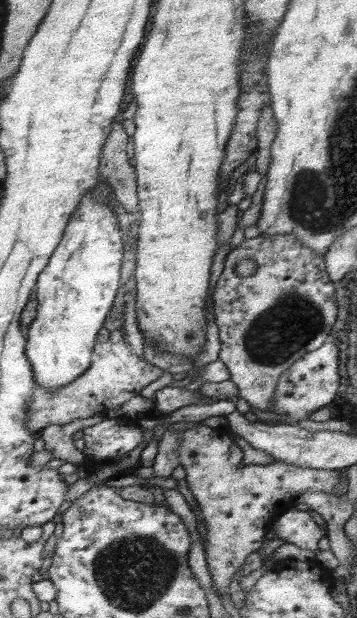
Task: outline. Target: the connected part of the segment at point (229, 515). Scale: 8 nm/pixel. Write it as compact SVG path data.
M199 423L196 427L180 431L180 453L181 466L186 471L185 480L194 498L197 500L203 520L206 524L206 553L207 566L212 584L219 591L219 597L223 592L228 592L227 588L231 580L235 578L235 572L239 569L247 558L257 552L263 542L265 542L267 532L273 521L286 510L295 508L297 500L306 496L308 492L324 492L333 494L337 484L341 482L341 472L339 470L325 470L294 465L284 460L275 459L269 464L244 464L244 450L235 450L231 454L229 446L217 446L221 440L221 434L205 424Z

